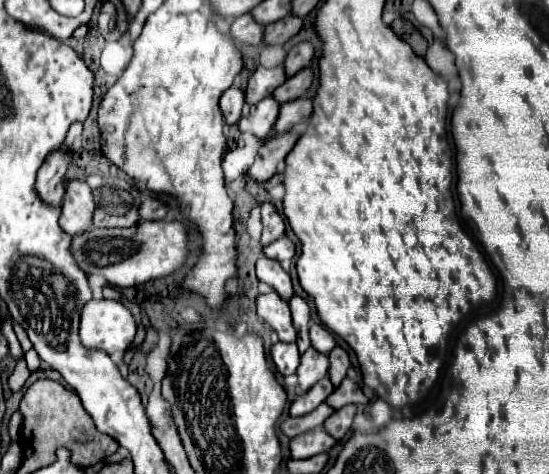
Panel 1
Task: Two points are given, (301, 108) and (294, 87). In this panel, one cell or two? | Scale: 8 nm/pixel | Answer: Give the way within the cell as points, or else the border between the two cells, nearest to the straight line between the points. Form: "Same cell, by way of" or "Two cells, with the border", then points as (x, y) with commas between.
Two cells, with the border (281, 104), (287, 103), (288, 101), (299, 99), (300, 97), (307, 95)

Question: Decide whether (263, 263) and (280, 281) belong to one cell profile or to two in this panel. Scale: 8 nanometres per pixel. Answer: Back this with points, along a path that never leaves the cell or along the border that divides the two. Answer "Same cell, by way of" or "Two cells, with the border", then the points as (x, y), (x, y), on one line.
Same cell, by way of (269, 275)

